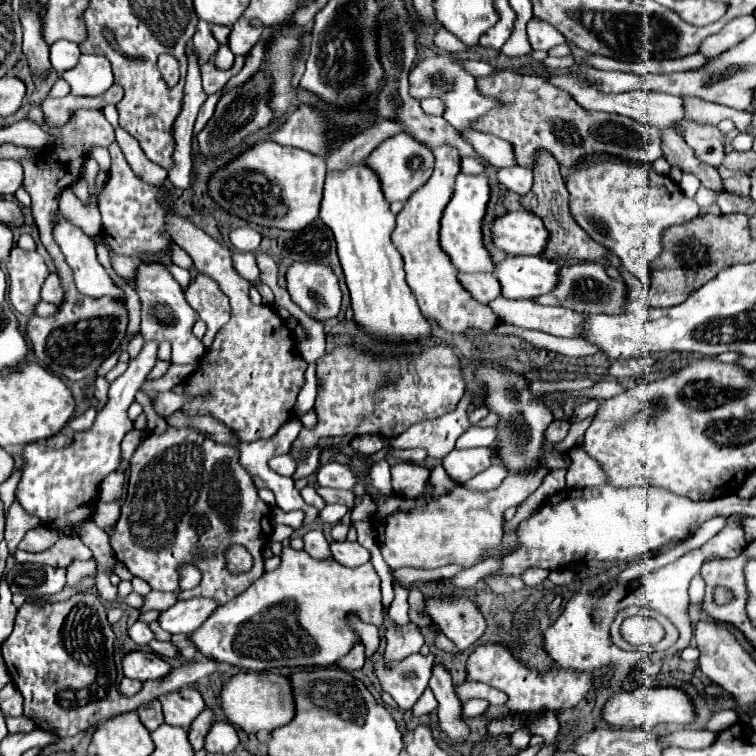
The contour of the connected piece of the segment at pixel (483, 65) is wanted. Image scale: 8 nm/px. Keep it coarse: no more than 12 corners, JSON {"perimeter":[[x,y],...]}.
{"perimeter":[[461,60],[471,76],[487,76],[493,70],[481,60]]}

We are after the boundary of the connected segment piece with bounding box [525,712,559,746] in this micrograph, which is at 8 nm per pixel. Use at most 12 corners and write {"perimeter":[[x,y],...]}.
{"perimeter":[[555,712],[529,720],[527,730],[543,736],[545,745],[555,742],[559,722]]}

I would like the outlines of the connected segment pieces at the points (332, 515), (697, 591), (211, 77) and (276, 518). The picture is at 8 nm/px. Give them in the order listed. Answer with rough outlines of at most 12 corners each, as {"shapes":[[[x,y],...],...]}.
{"shapes":[[[331,504],[321,510],[321,520],[341,520],[347,506]],[[697,576],[691,580],[691,604],[701,604],[705,582]],[[237,56],[231,70],[217,70],[213,62],[201,66],[203,90],[213,94],[235,76],[245,62]],[[273,508],[273,524],[285,524],[294,530],[304,519],[300,510],[281,512]]]}

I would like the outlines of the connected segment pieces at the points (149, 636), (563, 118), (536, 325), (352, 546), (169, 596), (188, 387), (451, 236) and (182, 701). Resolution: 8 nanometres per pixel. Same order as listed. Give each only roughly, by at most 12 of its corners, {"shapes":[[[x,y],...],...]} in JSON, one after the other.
{"shapes":[[[135,622],[129,628],[137,644],[147,646],[153,640],[149,624]],[[543,78],[477,80],[473,128],[563,166],[601,152],[653,166],[657,128],[589,112]],[[533,300],[489,302],[497,318],[559,338],[577,338],[589,316]],[[331,542],[331,552],[339,564],[363,566],[371,552],[357,542]],[[151,590],[139,612],[171,608],[178,593]],[[169,216],[173,242],[231,302],[173,392],[241,440],[289,420],[307,362],[287,322],[251,302],[231,250]],[[457,174],[439,242],[459,272],[493,272],[487,176]],[[195,688],[161,696],[165,722],[189,728],[205,704]]]}

